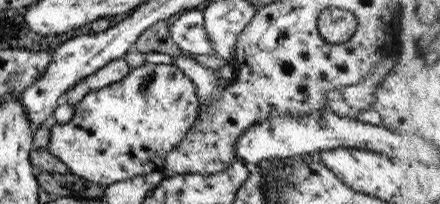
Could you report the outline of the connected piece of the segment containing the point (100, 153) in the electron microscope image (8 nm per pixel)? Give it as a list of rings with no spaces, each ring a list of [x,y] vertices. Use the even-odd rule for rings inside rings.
[[[150,64],[132,68],[117,83],[89,91],[73,107],[72,119],[64,124],[49,124],[47,150],[68,169],[87,182],[108,187],[118,181],[160,171],[166,154],[187,134],[196,119],[196,88],[180,69],[172,64]]]

